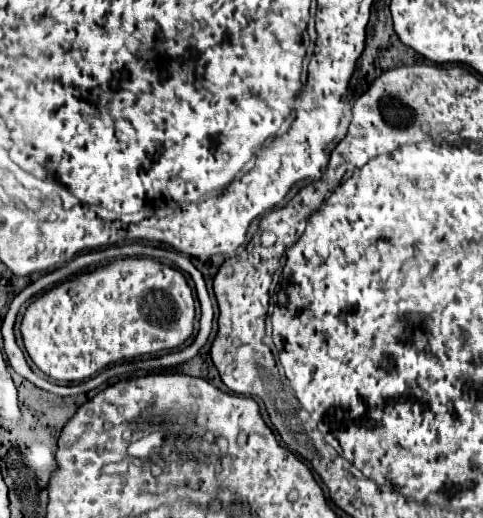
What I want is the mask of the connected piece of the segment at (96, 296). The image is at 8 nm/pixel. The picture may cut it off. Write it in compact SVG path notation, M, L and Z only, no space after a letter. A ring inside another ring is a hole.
M127 257L127 259L117 259L117 261L111 261L91 273L83 273L75 279L69 279L57 287L53 287L51 291L47 291L45 295L41 295L39 299L35 299L27 311L25 311L25 317L23 317L23 323L21 323L21 335L23 335L23 343L25 343L25 349L31 357L31 361L45 373L49 375L51 379L57 379L57 381L71 381L71 383L79 383L79 381L87 381L91 377L95 377L95 373L107 369L109 365L115 365L117 361L131 361L131 359L139 359L139 357L147 357L147 355L155 355L155 353L163 353L163 351L173 351L177 347L181 347L191 335L193 335L193 329L195 329L195 301L193 301L193 293L191 293L191 287L187 285L187 279L183 277L183 273L179 269L173 269L157 259L149 259L149 257Z

